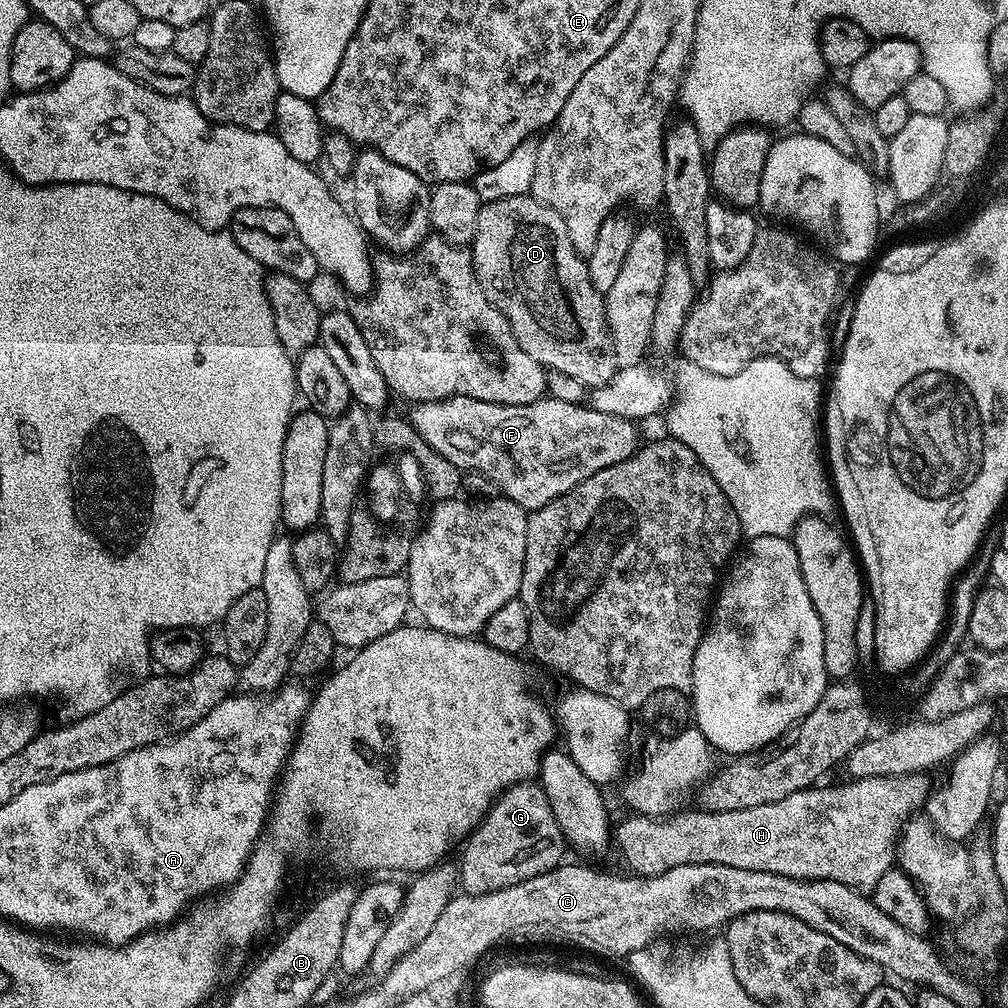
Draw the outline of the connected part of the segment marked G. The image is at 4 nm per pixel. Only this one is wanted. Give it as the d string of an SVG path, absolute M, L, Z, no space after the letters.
M525 782L510 786L496 799L463 848L464 857L458 861L458 880L465 893L477 896L554 870L565 859L566 841L539 783Z

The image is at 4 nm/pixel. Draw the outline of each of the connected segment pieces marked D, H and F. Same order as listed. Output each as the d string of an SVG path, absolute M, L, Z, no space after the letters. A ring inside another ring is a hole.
M530 194L487 201L478 214L478 230L470 251L476 277L486 298L490 298L506 322L510 322L518 346L522 346L534 362L546 370L576 378L588 390L601 388L616 377L618 365L616 352L612 349L612 335L608 332L605 293L599 292L594 282L590 282L587 259L574 250L574 242L570 242L570 234L566 234L566 222L562 222L550 206L538 202Z
M915 772L909 776L875 776L874 778L851 779L848 783L842 784L838 788L820 788L824 786L813 786L790 794L786 798L778 798L778 802L766 802L766 806L750 806L750 810L726 810L725 812L705 812L695 810L679 811L667 818L657 818L654 816L641 816L639 814L629 815L629 820L624 820L614 828L614 848L620 851L620 856L624 859L624 864L629 873L638 876L657 876L674 866L686 866L687 864L721 864L722 866L738 866L738 870L766 870L770 874L782 874L786 878L798 878L799 880L833 880L842 882L846 886L856 889L865 894L871 893L878 880L893 867L898 856L898 837L904 830L905 824L917 815L916 812L925 807L930 795L928 788L929 777L923 772Z
M449 396L447 400L415 404L410 410L409 421L438 454L461 470L469 468L485 476L504 491L501 493L507 499L526 510L535 510L557 500L586 478L598 474L598 470L606 470L606 466L626 462L642 444L641 429L633 421L602 414L602 410L594 410L583 403L562 402L552 396L529 404L495 404L478 398Z

